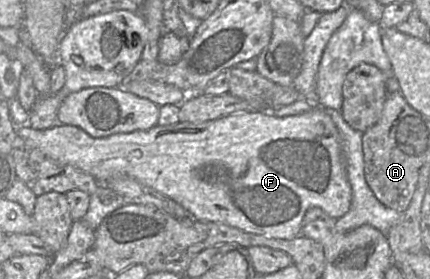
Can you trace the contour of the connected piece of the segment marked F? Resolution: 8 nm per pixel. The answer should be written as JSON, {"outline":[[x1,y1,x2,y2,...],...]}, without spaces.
{"outline":[[316,107,300,115,277,118,270,112,240,112,201,123,178,122,173,125,156,125,147,130,118,133,103,138,94,138,84,130,56,123,47,129,34,129,29,124,16,126,16,134,29,146,39,149,46,157,61,164,71,165,93,176,97,182,106,182,118,176,128,176,142,186,153,189,182,206,197,221,210,221,229,225,242,231,273,239,292,240,301,235,302,220,308,209,319,207,330,219,344,216,351,206,352,189,348,181,345,161,338,130,323,107]]}

